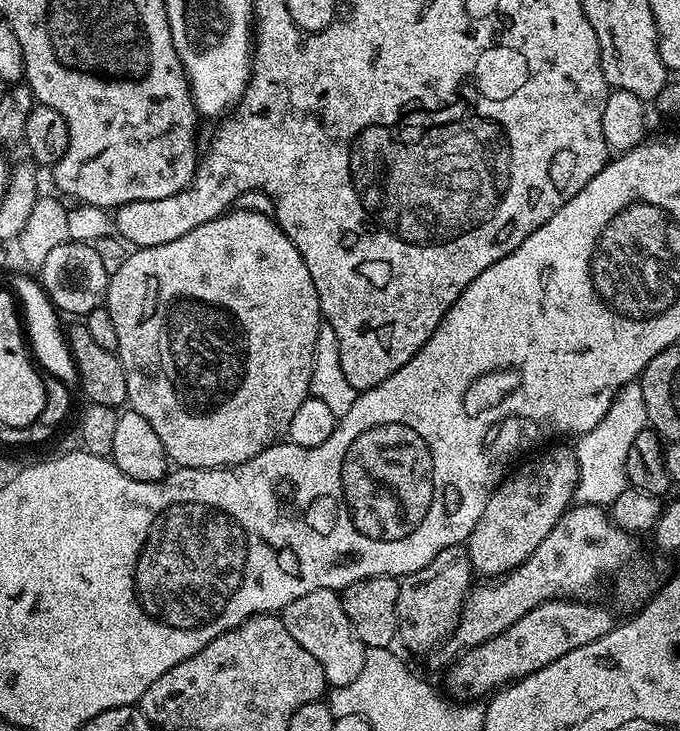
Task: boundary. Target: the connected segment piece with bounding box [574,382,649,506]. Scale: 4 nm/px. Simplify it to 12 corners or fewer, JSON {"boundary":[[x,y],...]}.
{"boundary":[[639,383],[627,384],[574,447],[576,504],[610,506],[626,453],[649,427]]}

